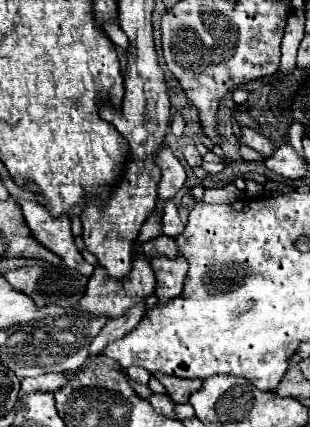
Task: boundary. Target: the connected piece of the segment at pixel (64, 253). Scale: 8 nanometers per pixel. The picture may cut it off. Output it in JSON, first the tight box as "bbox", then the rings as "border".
{"bbox":[19,201,93,277],"border":[[[19,201],[25,221],[29,229],[33,231],[35,239],[39,239],[41,245],[45,245],[49,251],[57,253],[63,263],[71,269],[77,269],[81,275],[89,277],[93,273],[93,265],[89,265],[79,249],[73,243],[73,233],[71,233],[71,221],[67,215],[53,217],[45,207],[33,201]]]}

